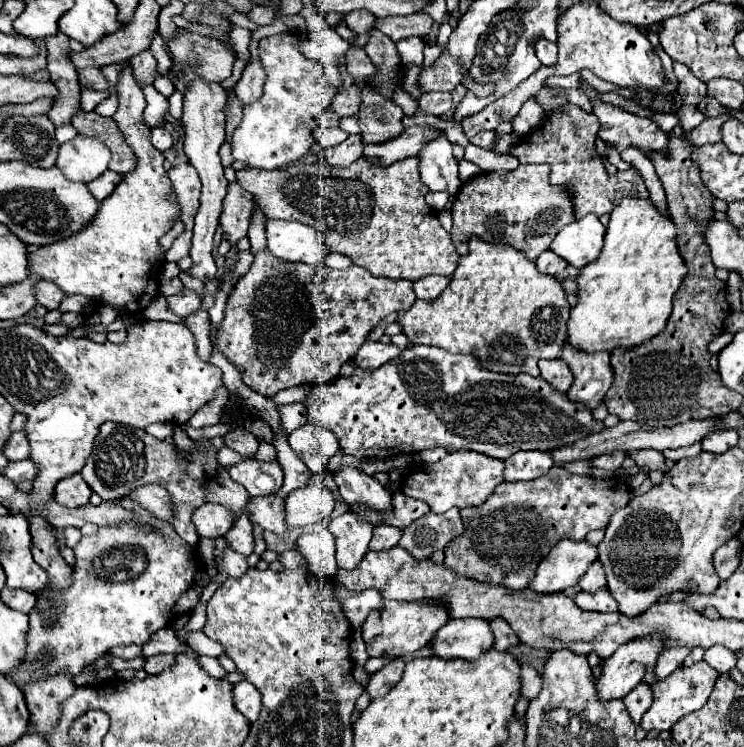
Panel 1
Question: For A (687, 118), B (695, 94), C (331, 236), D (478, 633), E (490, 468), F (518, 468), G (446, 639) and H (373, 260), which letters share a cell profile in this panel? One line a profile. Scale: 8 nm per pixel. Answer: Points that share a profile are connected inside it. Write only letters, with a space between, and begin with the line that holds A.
A
B
C H
D G
E
F

